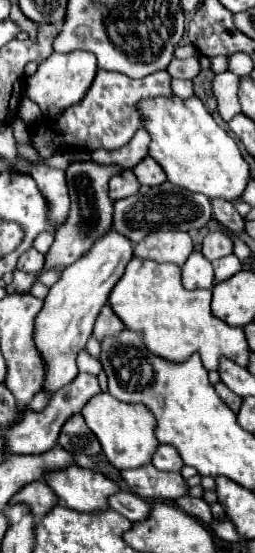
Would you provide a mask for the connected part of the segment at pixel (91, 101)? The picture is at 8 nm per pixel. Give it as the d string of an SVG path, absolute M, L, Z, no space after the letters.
M99 69L91 89L87 91L87 97L83 97L81 105L73 105L71 109L67 109L67 113L63 113L59 129L55 129L53 125L45 125L29 131L33 147L41 153L41 157L49 157L57 149L119 149L127 145L135 131L143 125L143 117L137 109L137 103L151 97L173 97L171 77L167 71L157 71L143 79L129 79L125 75Z

